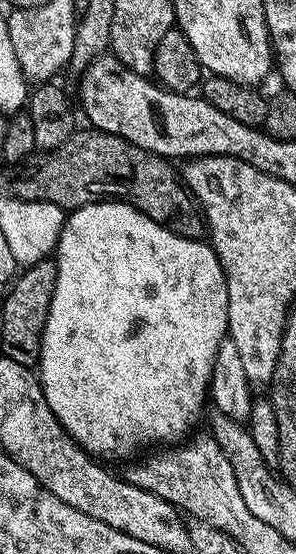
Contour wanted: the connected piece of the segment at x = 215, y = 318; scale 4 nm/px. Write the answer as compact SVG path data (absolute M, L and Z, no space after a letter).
M93 199L87 205L72 210L66 216L64 225L61 229L60 237L57 240L55 253L57 263L57 278L55 279L55 291L51 297L51 307L47 311L47 323L43 327L43 339L41 340L41 360L39 362L39 376L41 378L41 390L47 399L47 407L51 407L51 411L55 415L55 419L59 419L59 423L67 431L67 435L73 438L76 445L80 445L86 453L94 458L103 459L103 456L117 457L120 453L129 453L132 449L139 445L149 443L151 441L161 441L157 443L175 443L187 432L193 424L201 417L201 408L207 405L207 394L209 392L209 380L213 374L213 364L215 363L215 355L219 351L219 343L223 343L227 339L229 331L229 320L227 319L227 283L225 282L225 272L217 258L217 252L213 250L212 244L206 243L201 239L192 237L184 237L178 233L172 233L167 227L163 227L159 223L155 223L152 216L148 212L140 213L133 205L128 205L125 199Z

